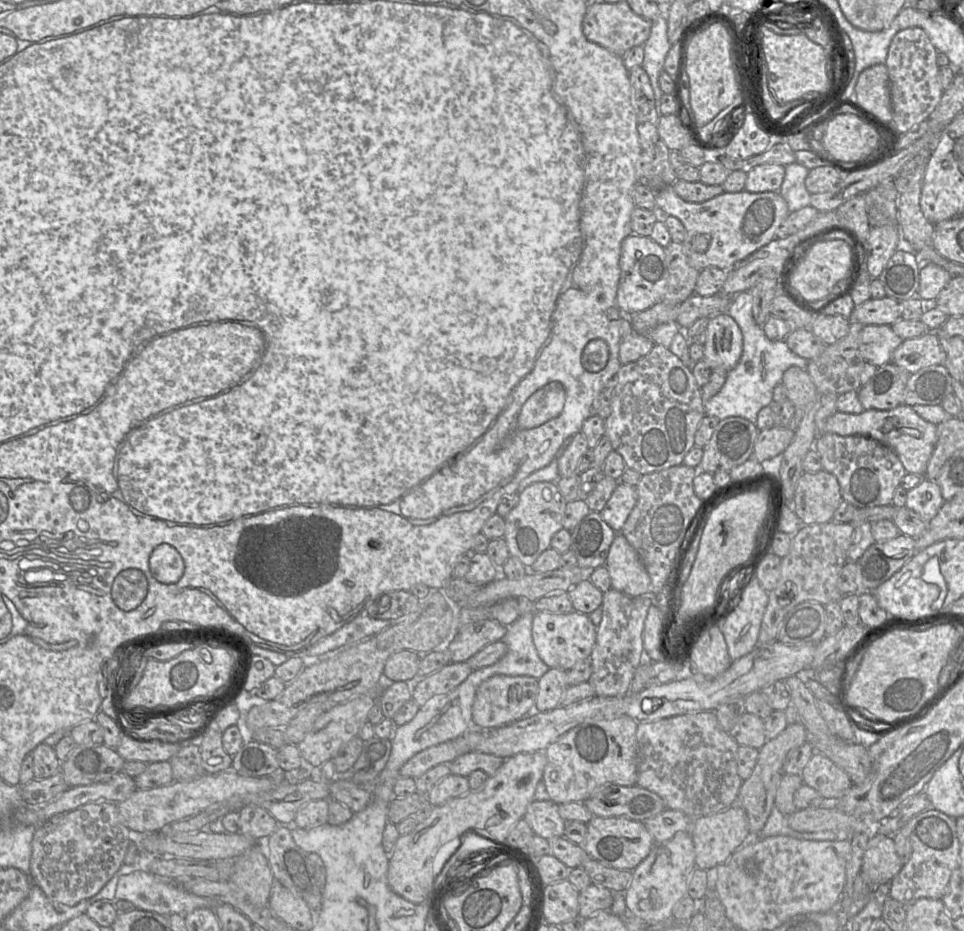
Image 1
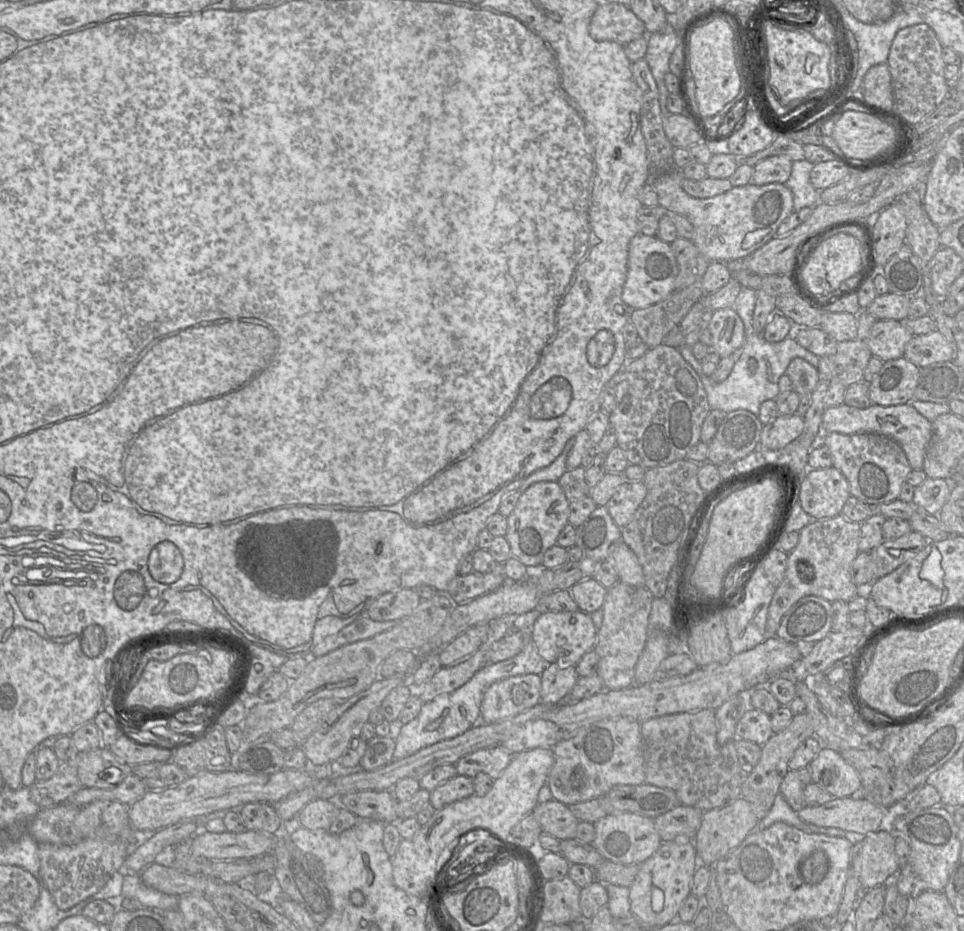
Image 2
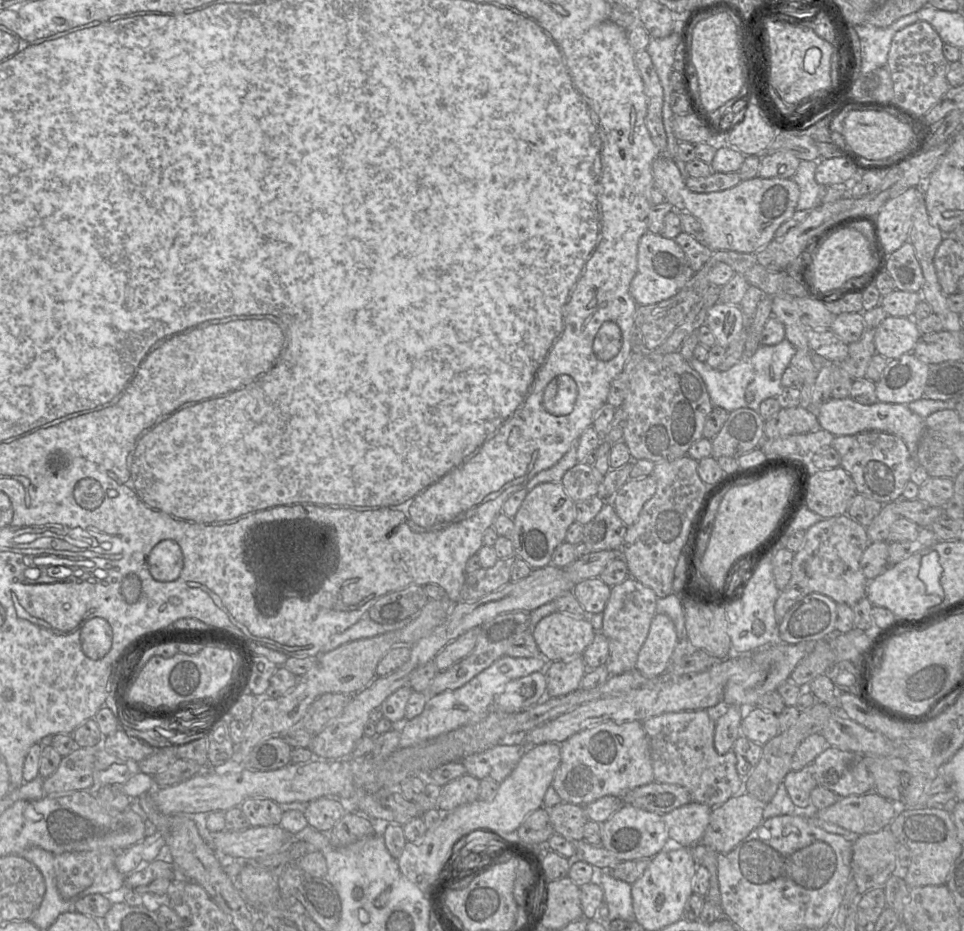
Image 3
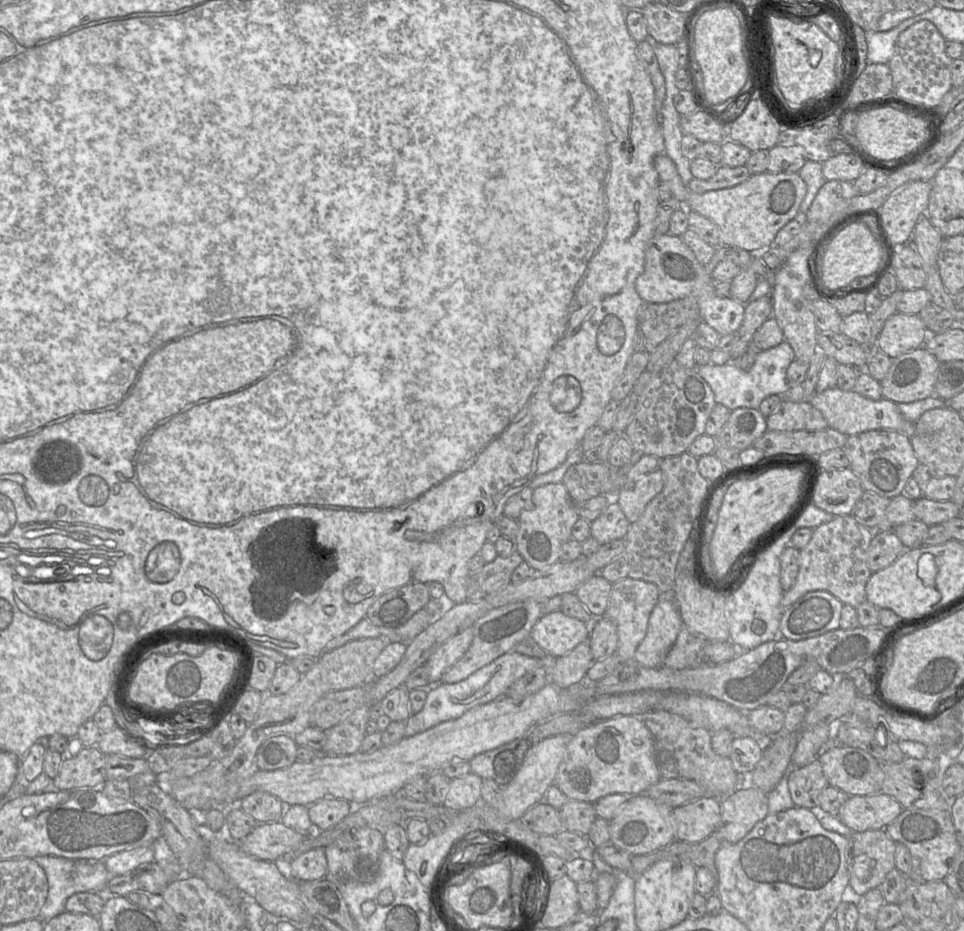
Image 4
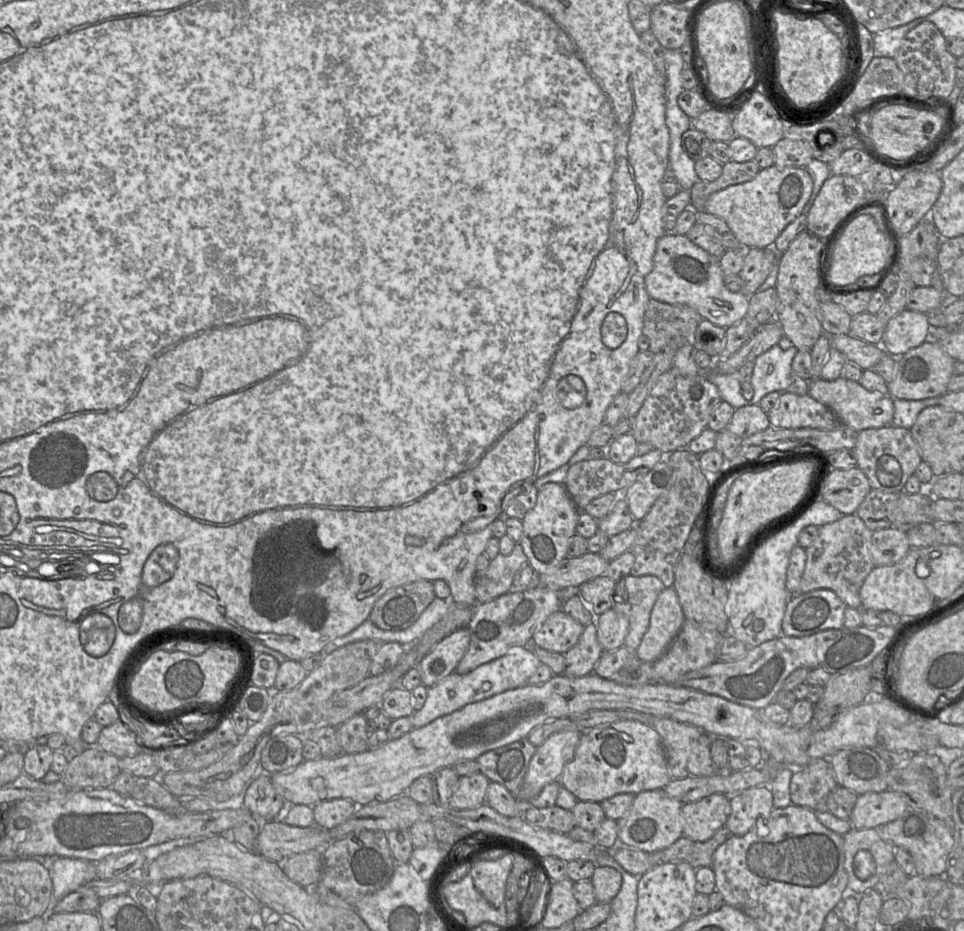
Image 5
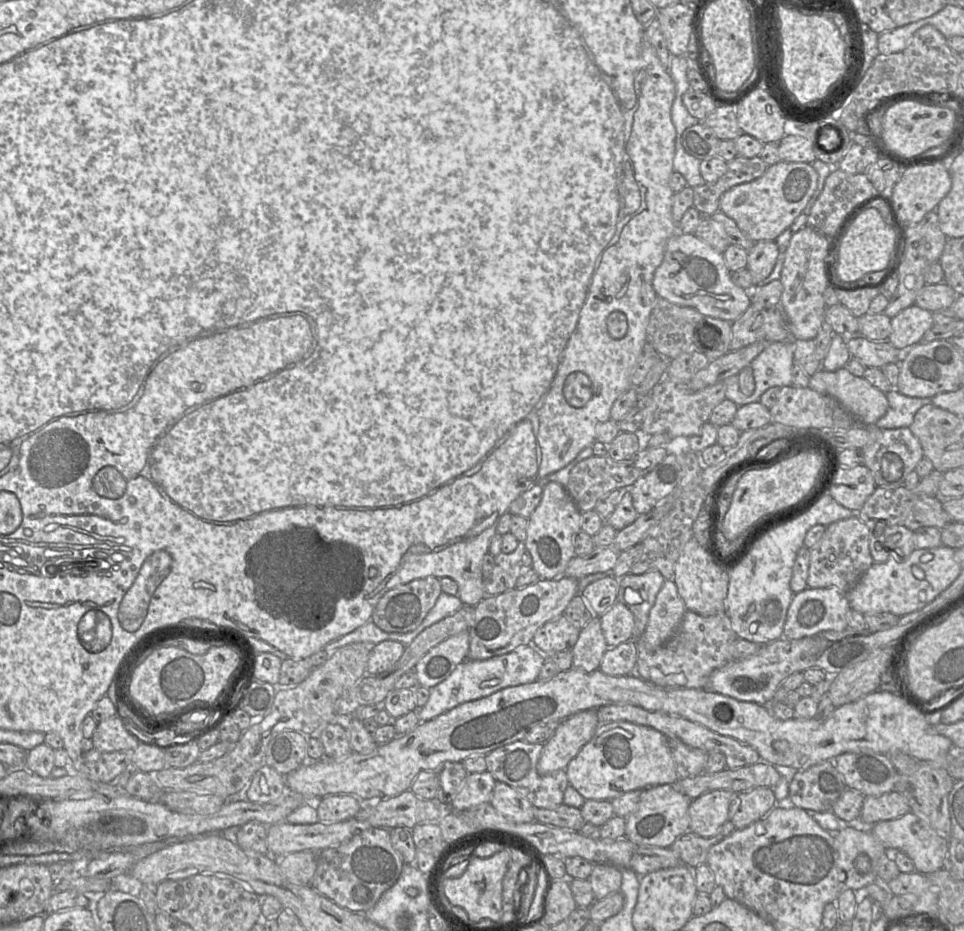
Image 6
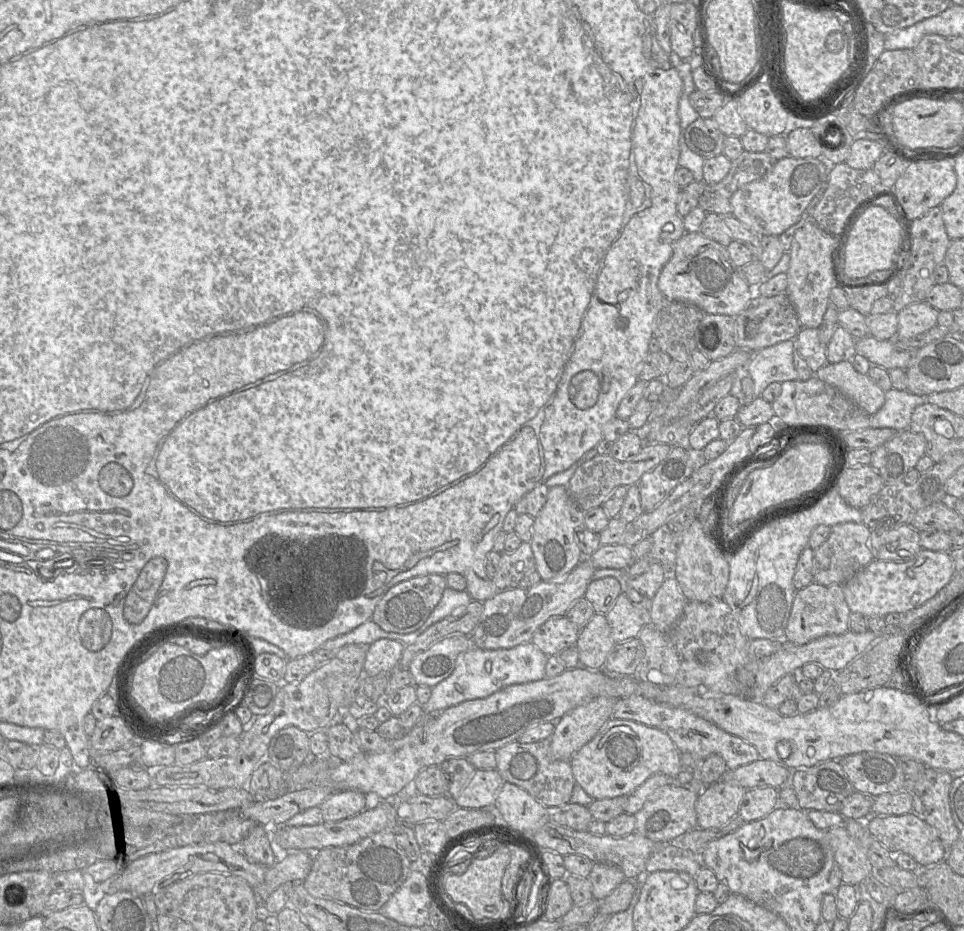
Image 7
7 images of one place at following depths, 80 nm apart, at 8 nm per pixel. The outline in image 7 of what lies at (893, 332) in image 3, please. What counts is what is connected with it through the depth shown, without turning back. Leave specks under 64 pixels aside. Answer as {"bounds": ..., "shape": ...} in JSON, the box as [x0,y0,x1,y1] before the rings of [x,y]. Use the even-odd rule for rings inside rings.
{"bounds":[896,301,939,339],"shape":[[[926,301],[914,303],[898,312],[896,339],[910,339],[937,325],[939,311]]]}

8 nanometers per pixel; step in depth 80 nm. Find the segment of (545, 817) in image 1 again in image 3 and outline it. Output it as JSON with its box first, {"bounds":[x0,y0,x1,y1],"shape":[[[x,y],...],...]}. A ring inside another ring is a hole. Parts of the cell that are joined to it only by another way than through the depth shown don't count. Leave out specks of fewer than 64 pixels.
{"bounds":[547,802,589,841],"shape":[[[561,802],[547,810],[555,833],[570,841],[583,839],[584,825],[589,820],[583,806]]]}

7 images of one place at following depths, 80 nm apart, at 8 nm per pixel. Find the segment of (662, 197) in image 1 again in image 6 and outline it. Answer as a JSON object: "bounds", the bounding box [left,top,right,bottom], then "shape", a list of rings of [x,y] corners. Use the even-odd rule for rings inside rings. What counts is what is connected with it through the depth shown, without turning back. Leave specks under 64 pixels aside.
{"bounds":[719,161,818,243],"shape":[[[779,161],[750,182],[724,192],[719,210],[733,219],[739,229],[754,243],[774,240],[802,213],[817,187],[818,174],[810,163]]]}

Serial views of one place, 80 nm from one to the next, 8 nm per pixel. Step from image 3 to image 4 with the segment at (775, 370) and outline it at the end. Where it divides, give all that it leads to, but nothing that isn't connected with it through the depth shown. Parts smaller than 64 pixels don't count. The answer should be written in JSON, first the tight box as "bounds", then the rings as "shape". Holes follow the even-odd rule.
{"bounds":[695,341,795,411],"shape":[[[783,341],[773,348],[760,351],[749,371],[740,369],[735,362],[728,362],[724,365],[696,364],[695,370],[711,387],[717,404],[724,405],[730,411],[743,407],[759,410],[765,398],[780,395],[787,389],[786,371],[794,360],[795,353],[792,347],[787,341]]]}

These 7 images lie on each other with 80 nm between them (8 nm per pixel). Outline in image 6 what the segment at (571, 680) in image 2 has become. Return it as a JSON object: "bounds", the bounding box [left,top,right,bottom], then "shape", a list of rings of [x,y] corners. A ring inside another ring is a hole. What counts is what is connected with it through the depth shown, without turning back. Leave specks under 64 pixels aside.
{"bounds":[572,616,608,672],"shape":[[[594,616],[581,630],[572,648],[572,666],[586,672],[598,670],[608,649],[602,632],[600,616]]]}

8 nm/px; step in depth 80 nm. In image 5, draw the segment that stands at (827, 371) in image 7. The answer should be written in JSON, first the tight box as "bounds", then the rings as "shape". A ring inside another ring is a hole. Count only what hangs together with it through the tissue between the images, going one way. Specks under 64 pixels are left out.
{"bounds":[808,377,893,432],"shape":[[[842,377],[831,381],[821,378],[810,380],[808,394],[827,406],[834,413],[840,425],[849,427],[856,432],[889,426],[893,420],[893,398],[877,391],[868,391],[858,381]]]}

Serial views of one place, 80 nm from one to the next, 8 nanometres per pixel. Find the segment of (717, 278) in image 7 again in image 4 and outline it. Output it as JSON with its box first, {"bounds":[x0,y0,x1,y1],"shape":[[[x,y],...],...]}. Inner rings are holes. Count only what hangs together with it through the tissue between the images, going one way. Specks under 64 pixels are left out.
{"bounds":[635,233,745,336],"shape":[[[655,233],[647,243],[644,270],[636,279],[635,288],[644,302],[667,303],[693,298],[699,307],[700,320],[715,329],[720,336],[734,334],[743,322],[745,304],[731,297],[717,296],[714,283],[711,274],[679,236]]]}

